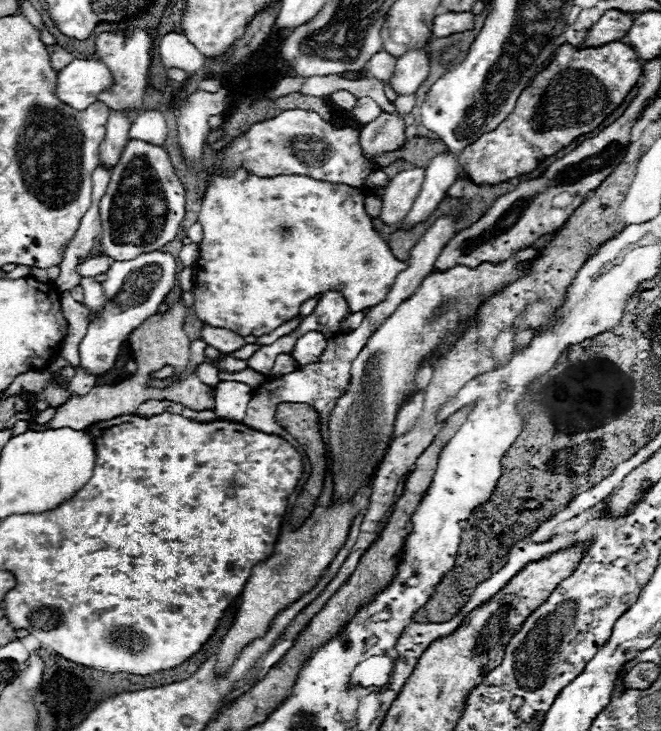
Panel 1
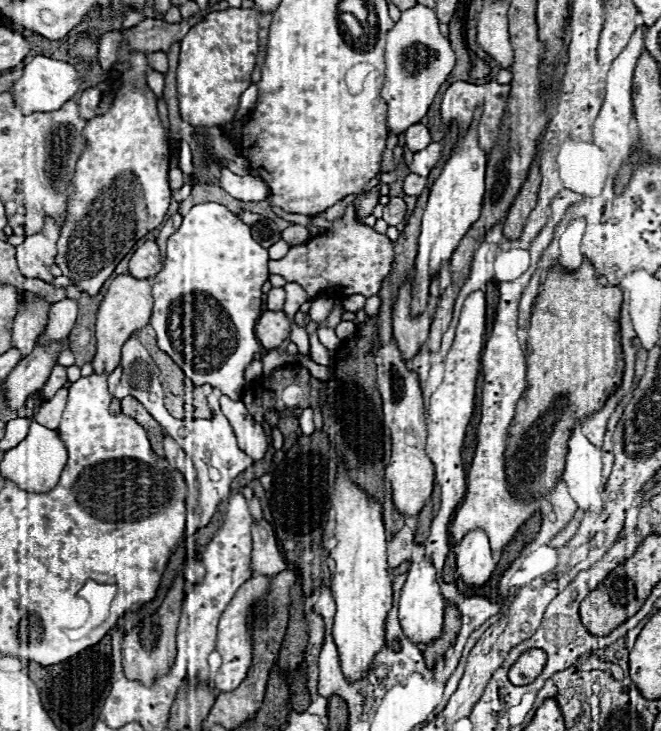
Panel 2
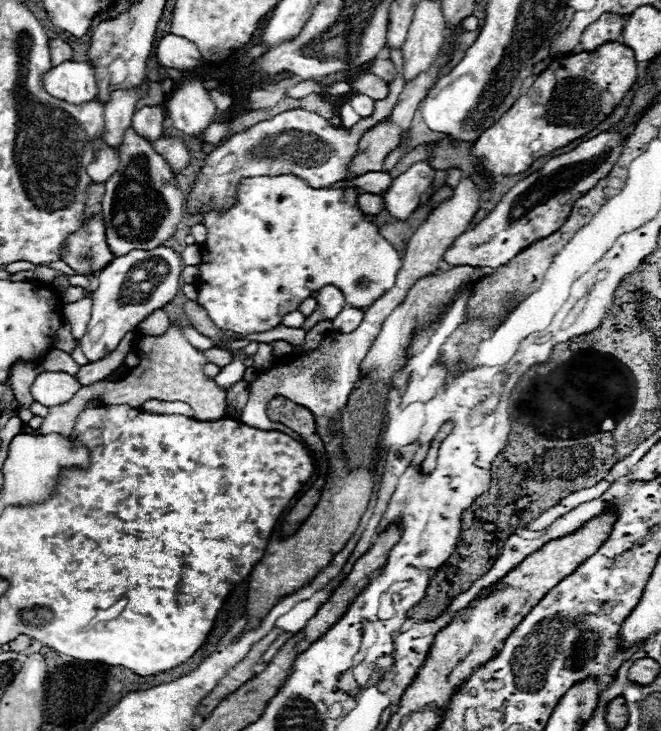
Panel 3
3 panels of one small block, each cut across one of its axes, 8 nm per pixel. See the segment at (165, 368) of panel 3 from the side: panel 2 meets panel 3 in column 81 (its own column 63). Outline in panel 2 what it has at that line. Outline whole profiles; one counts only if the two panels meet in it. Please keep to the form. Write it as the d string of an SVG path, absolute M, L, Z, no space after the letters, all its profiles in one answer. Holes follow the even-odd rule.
M62 388L58 390L48 402L44 402L38 410L38 414L34 416L34 420L38 424L44 424L46 428L52 428L52 430L58 430L58 424L60 424L60 418L62 418L62 412L66 408L66 398L68 398L68 390Z

